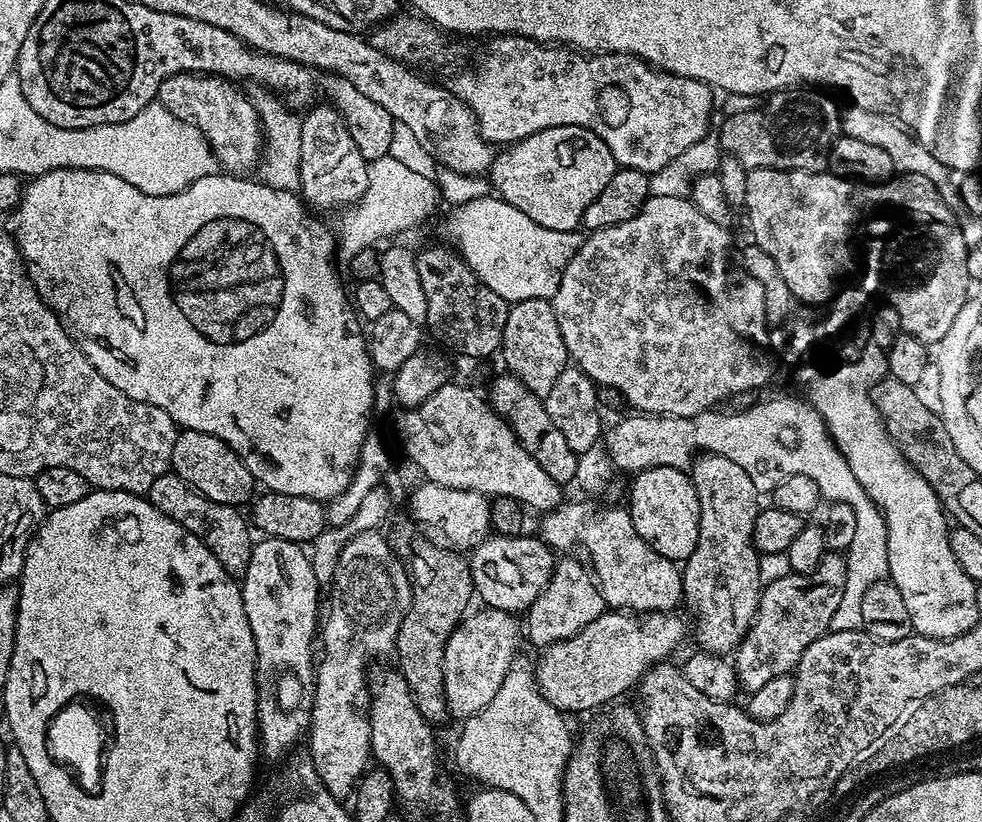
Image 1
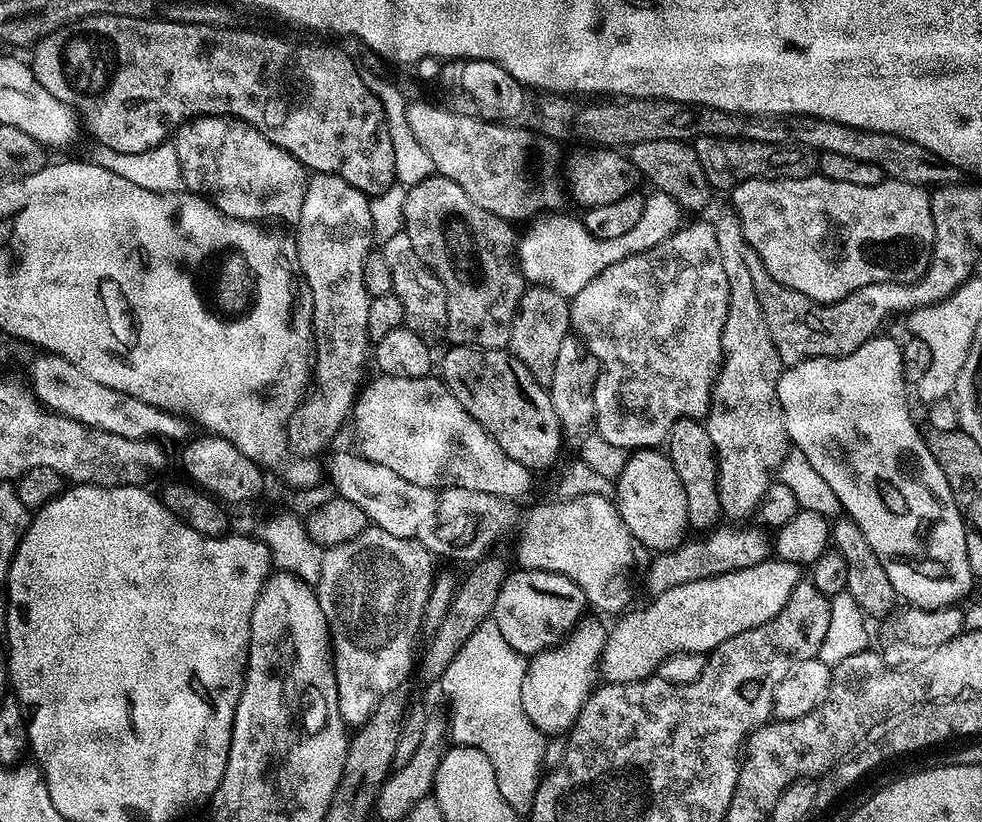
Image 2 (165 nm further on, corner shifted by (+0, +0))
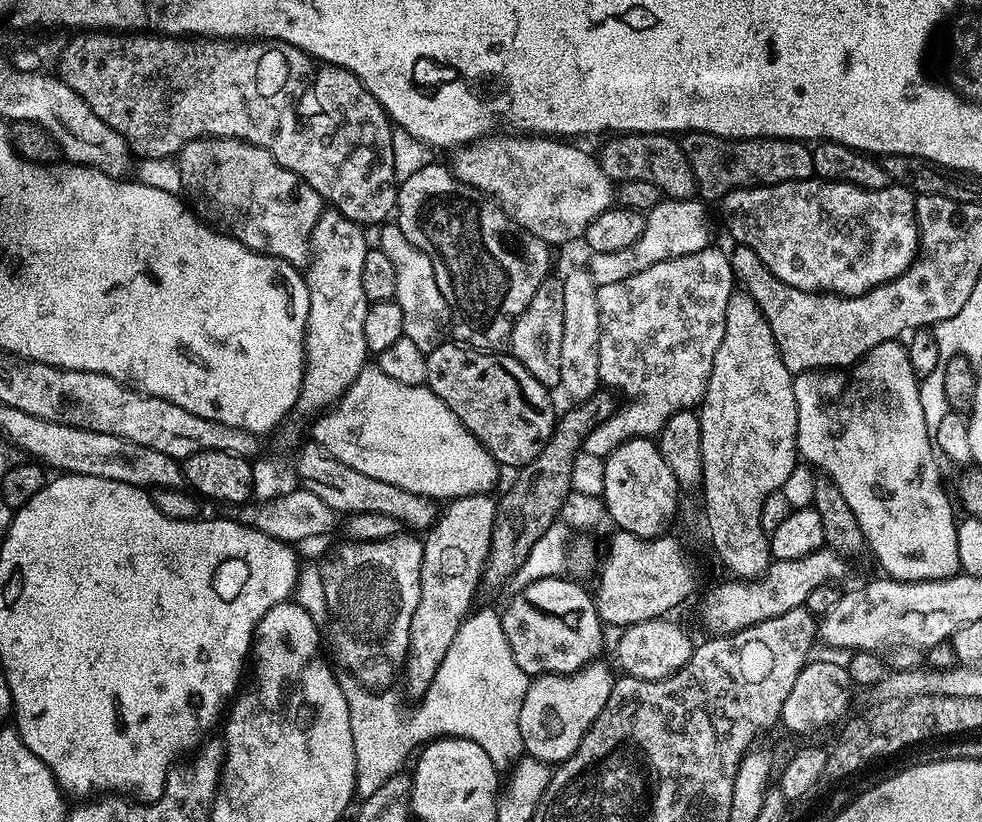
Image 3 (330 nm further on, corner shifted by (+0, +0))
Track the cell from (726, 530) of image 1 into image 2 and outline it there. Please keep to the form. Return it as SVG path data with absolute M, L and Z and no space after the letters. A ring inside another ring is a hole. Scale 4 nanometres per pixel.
M680 420L668 433L666 454L672 459L678 478L682 478L682 490L686 490L686 514L689 529L704 534L715 529L721 523L720 486L718 484L718 466L716 465L716 447L710 442L707 427L698 420Z

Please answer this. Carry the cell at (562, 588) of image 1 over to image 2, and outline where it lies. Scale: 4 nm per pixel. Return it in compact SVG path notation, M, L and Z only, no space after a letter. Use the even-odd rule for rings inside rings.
M596 614L585 615L559 644L545 648L528 660L528 669L522 678L522 710L526 710L526 716L540 732L567 733L588 701L594 688L592 672L594 676L609 633L599 619L603 620Z

